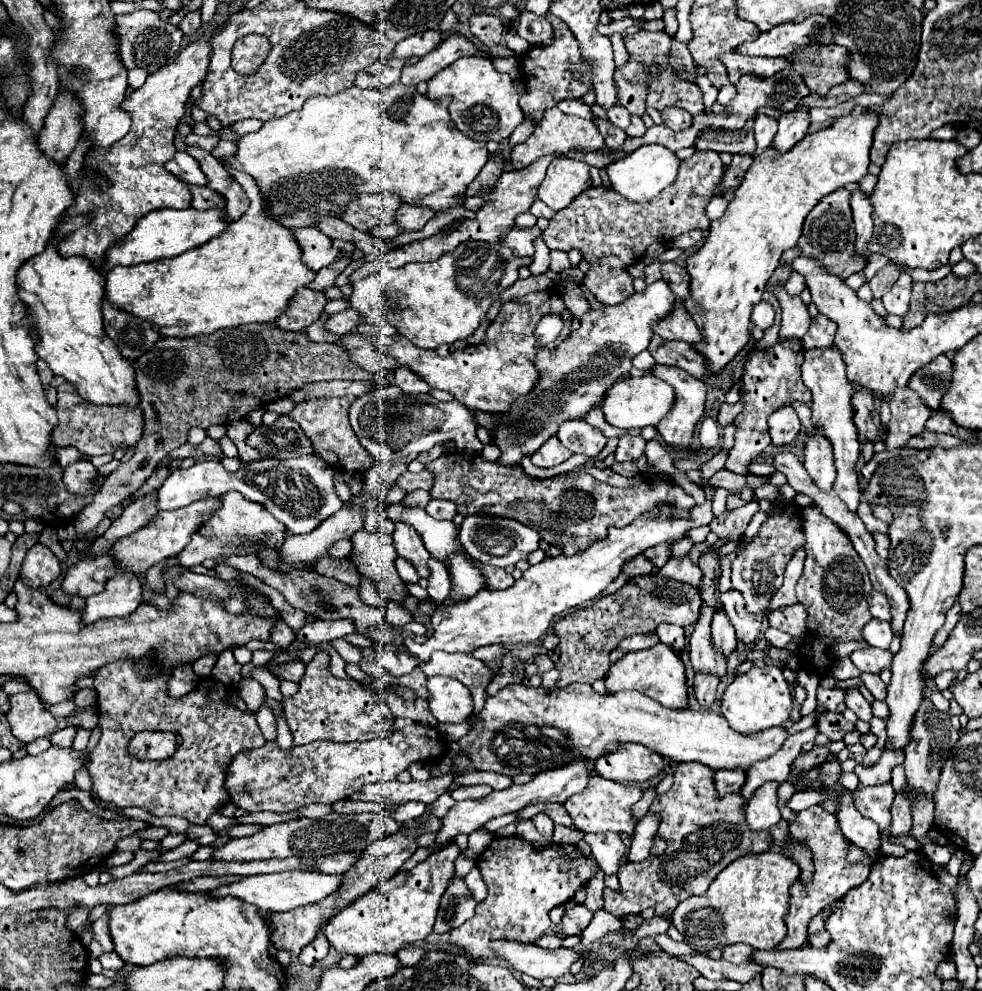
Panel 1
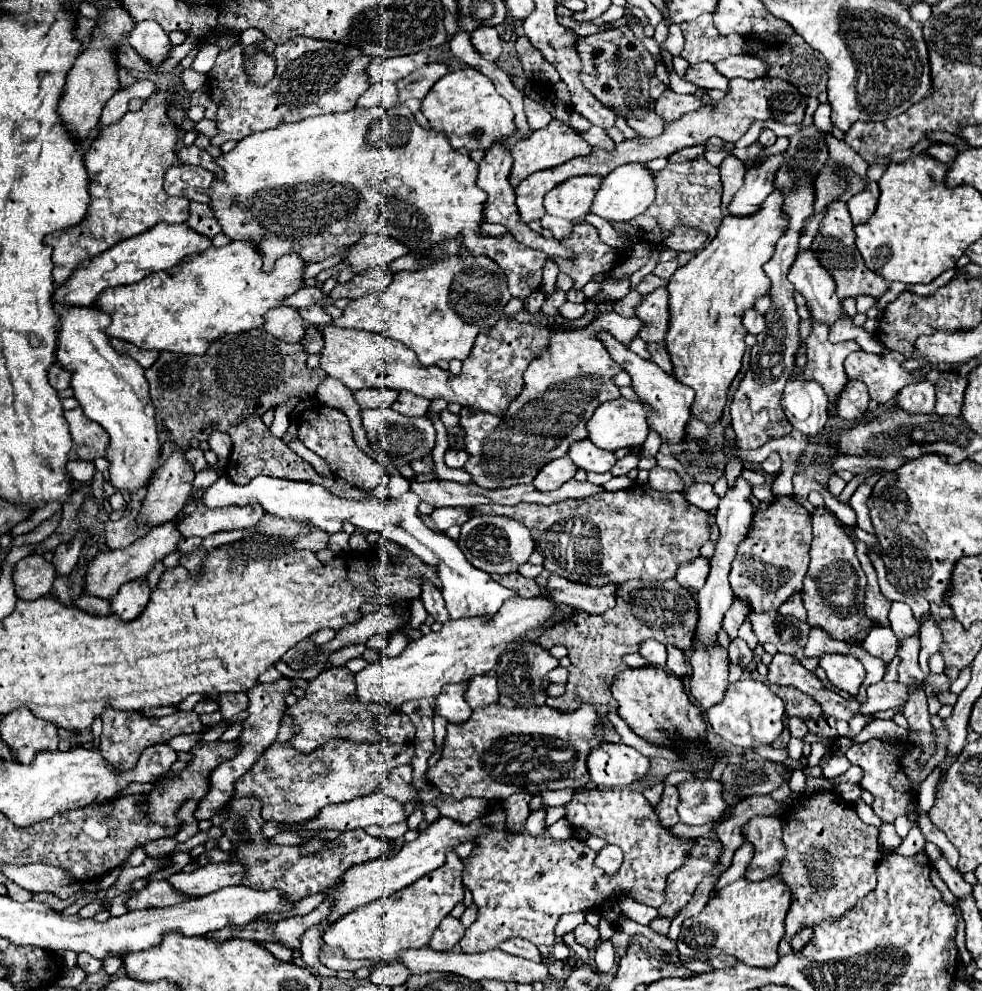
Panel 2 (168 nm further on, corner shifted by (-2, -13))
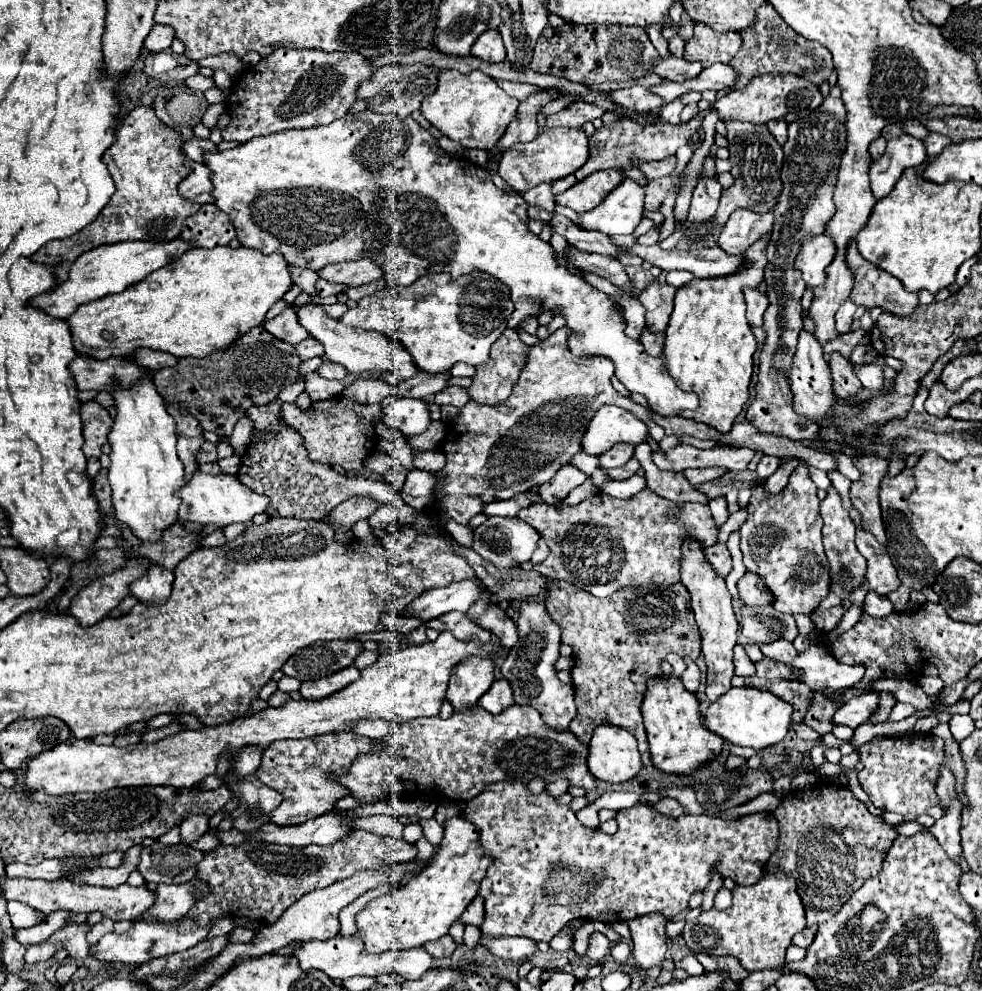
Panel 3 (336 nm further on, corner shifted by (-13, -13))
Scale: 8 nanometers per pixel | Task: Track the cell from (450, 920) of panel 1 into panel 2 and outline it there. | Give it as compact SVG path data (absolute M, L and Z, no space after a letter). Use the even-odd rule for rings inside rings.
M448 915L442 921L442 925L438 925L438 929L434 931L434 937L430 939L428 947L430 949L438 949L438 951L452 951L458 945L458 941L462 939L464 931L466 931L464 925L458 919Z

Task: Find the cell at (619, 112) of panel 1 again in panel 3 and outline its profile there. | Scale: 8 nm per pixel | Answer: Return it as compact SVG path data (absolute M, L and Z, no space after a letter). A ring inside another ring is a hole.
M571 103L569 109L549 115L545 119L545 125L547 127L581 127L587 121L601 119L603 113L605 111L601 107L595 107L589 103Z

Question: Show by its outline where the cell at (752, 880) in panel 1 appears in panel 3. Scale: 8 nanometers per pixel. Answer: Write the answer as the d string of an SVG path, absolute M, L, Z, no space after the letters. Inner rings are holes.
M765 873L765 877L761 877L759 883L751 885L751 887L735 887L733 889L735 901L729 909L725 911L717 911L717 909L709 909L703 911L695 925L693 921L689 921L683 929L683 939L687 943L687 947L693 953L705 953L705 955L733 955L741 961L741 965L747 971L761 971L761 969L777 969L785 965L785 951L791 945L793 935L797 935L799 931L805 929L805 909L801 903L801 897L797 893L797 881L785 873Z

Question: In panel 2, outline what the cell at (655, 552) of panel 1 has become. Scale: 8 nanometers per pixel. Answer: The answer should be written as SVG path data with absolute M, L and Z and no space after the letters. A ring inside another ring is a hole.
M634 485L628 489L628 493L626 491L596 493L592 497L592 505L582 501L580 509L582 513L578 519L560 521L550 531L546 531L546 549L536 549L544 557L544 569L560 577L566 577L568 581L584 585L608 585L610 581L620 585L630 579L650 579L650 581L674 579L678 565L698 557L700 547L710 539L712 531L710 513L690 505L682 497L682 493L668 493L666 499L658 499L656 495L658 493Z

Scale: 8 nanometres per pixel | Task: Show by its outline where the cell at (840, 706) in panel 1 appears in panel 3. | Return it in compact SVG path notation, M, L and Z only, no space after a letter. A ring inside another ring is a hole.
M775 681L775 695L793 705L793 709L795 709L793 711L793 723L801 723L809 705L811 705L813 691L805 683Z

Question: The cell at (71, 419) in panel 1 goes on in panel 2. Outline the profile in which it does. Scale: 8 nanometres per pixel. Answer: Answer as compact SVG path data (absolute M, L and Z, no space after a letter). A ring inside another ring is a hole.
M80 407L64 411L64 417L70 425L70 435L72 435L70 459L94 461L96 457L104 457L104 449L108 443L106 431L98 423L90 421Z

